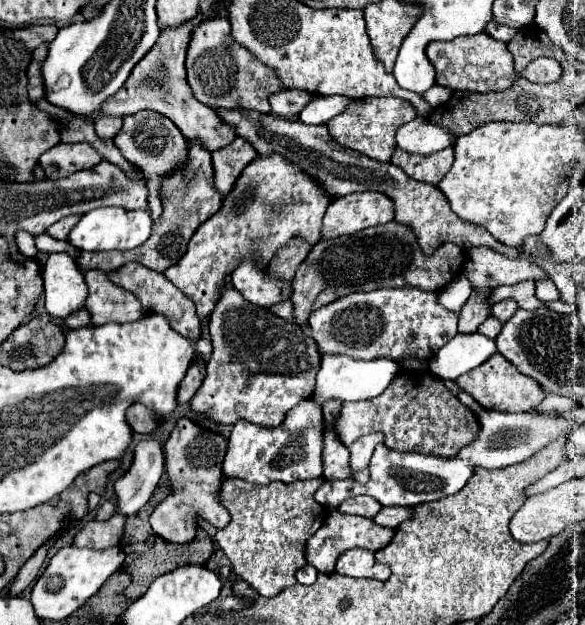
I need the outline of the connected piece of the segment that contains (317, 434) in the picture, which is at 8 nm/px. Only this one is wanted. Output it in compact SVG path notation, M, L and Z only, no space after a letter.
M308 396L308 398L302 398L302 402L298 402L298 406L288 410L284 422L276 428L264 428L264 426L252 424L252 422L238 420L234 424L230 440L228 440L228 454L224 460L224 470L226 470L228 478L234 476L234 478L242 478L242 480L252 482L252 484L270 484L274 480L280 480L280 482L310 480L310 478L322 476L322 450L324 450L322 406L316 402L314 396Z

